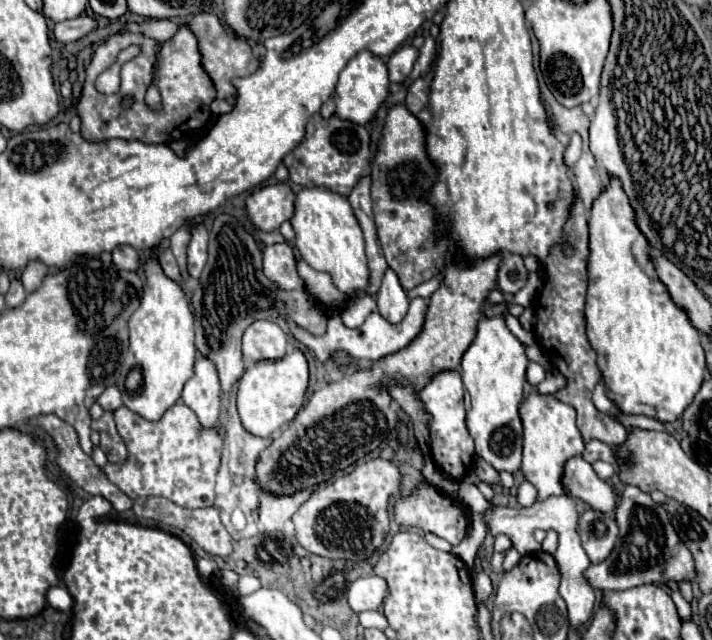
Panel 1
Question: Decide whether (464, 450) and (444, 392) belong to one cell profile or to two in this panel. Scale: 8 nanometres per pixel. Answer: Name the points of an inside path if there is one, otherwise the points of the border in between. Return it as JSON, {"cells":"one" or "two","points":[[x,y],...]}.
{"cells":"one","points":[[462,430],[444,412]]}

